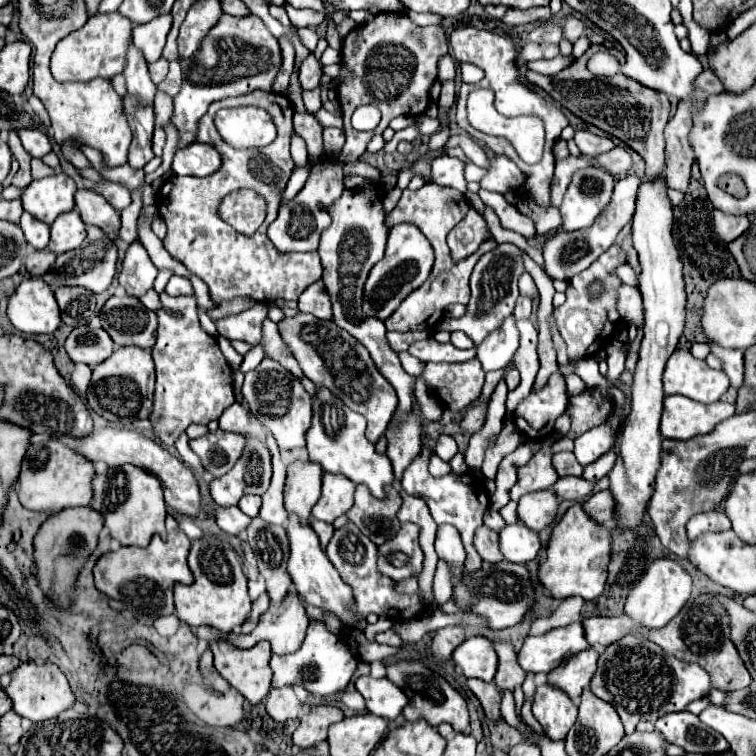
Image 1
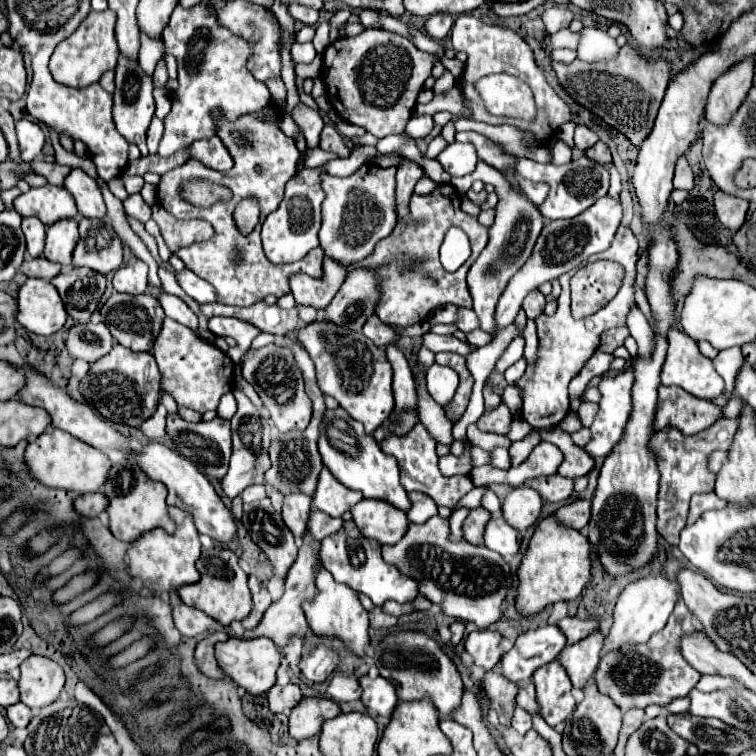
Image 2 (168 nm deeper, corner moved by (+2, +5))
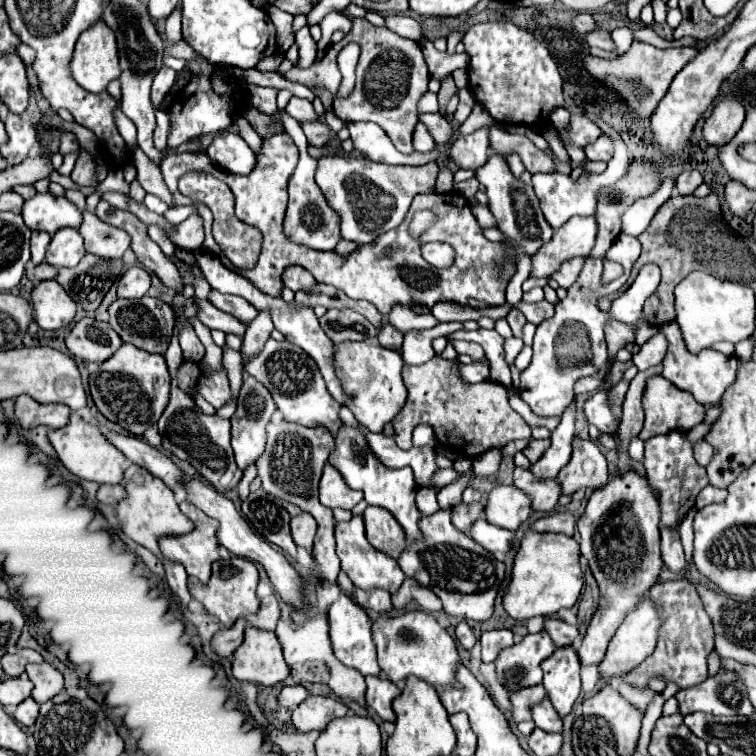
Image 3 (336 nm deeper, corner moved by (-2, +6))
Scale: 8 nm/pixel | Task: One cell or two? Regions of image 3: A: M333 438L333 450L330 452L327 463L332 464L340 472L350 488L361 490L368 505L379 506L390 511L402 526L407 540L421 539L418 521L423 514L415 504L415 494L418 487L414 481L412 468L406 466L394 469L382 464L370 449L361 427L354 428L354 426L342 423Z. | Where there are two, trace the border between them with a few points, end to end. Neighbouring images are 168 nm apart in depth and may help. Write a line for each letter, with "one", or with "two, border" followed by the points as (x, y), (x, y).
A: one

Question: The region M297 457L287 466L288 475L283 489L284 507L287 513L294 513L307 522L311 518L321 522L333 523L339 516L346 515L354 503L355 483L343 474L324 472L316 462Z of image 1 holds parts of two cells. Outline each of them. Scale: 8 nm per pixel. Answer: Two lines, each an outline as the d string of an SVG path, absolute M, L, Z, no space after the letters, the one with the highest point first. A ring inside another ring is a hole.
M297 457L287 466L283 501L287 513L294 513L302 522L307 522L312 518L312 507L320 499L325 472L316 462L311 462L306 457L303 459Z
M325 472L321 484L321 496L314 504L311 517L321 522L333 523L339 516L346 515L354 503L355 483L346 478L343 474L332 474Z

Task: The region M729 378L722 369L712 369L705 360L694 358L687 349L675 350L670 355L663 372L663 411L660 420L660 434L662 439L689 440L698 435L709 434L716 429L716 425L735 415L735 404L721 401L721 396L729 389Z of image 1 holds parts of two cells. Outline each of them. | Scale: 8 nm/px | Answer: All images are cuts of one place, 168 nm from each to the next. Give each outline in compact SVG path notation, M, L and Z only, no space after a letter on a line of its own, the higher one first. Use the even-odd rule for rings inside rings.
M687 349L675 350L670 355L663 372L663 391L665 396L682 395L702 404L721 401L721 396L729 389L729 378L722 369L712 369L705 360L694 358Z
M682 395L665 396L660 420L662 439L689 440L709 434L716 425L735 415L735 404L702 404Z

